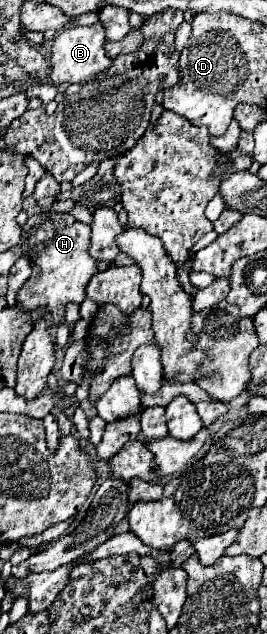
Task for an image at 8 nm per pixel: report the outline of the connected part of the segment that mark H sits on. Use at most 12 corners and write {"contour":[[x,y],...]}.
{"contour":[[40,212],[22,230],[38,286],[18,308],[60,324],[98,272],[90,226]]}

